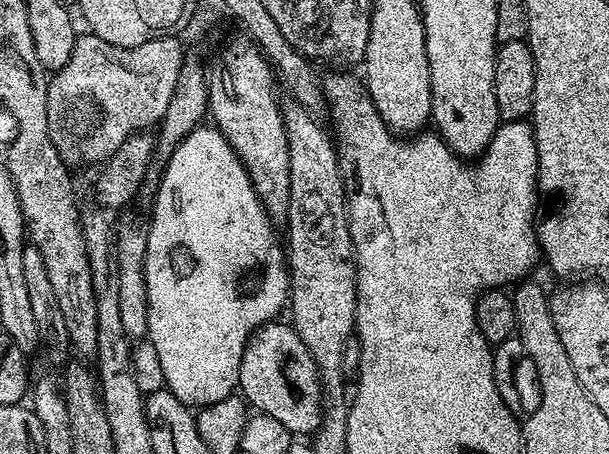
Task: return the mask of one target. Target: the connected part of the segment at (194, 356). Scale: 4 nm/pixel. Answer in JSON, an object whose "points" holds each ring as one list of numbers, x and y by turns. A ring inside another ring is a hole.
{"points":[[208,123,196,126,190,135,178,143,174,155,164,165,160,174,160,183,155,186,156,202,152,205,152,222,147,222,148,238,146,239,146,259,144,260,144,278,146,279,146,299,148,300,148,331,146,340,152,344,154,351,158,351,158,363,162,363,162,375,167,389,189,407,203,407,210,403,218,403,218,399,226,399,237,392,240,384,240,368,242,367,242,351,251,339,259,325,267,321,277,320,280,312,285,312,290,301,290,274,282,241,276,238,274,228,268,212,262,207,254,187,250,183,250,175,246,167,236,157,235,151,226,143,219,129]]}

